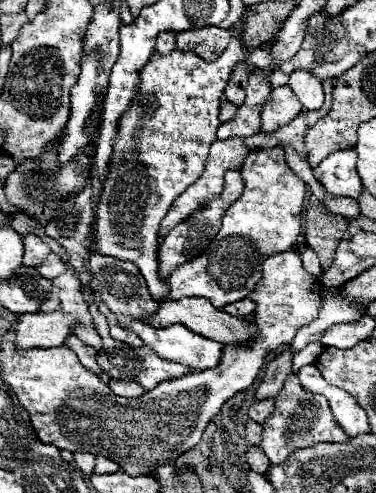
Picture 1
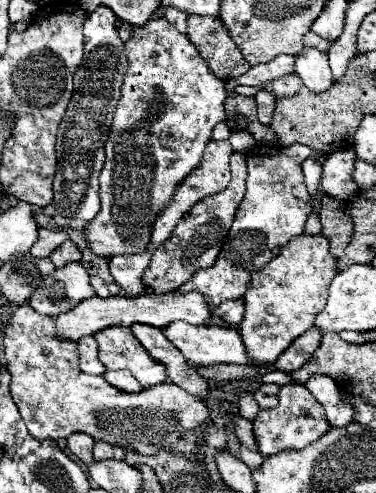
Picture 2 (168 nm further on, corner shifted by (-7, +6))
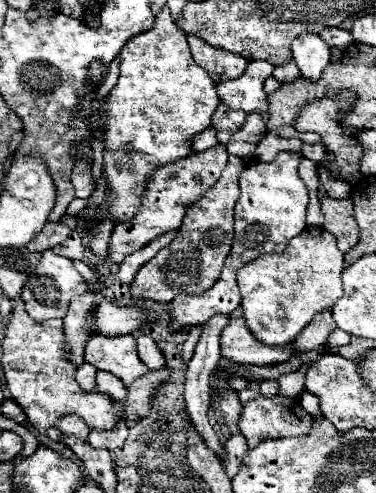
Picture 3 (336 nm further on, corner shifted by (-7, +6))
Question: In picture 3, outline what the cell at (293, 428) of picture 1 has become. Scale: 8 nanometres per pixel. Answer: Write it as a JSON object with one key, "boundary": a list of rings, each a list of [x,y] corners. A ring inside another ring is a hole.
{"boundary":[[[275,396],[275,398],[255,398],[243,406],[241,420],[239,420],[239,430],[247,438],[249,448],[255,448],[267,438],[287,438],[287,436],[307,436],[313,426],[313,416],[305,412],[301,402],[297,398],[287,398],[287,396]]]}

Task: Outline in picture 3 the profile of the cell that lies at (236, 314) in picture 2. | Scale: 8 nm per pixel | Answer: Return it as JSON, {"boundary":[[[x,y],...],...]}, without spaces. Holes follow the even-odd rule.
{"boundary":[[[215,314],[209,322],[203,324],[203,332],[201,332],[201,338],[197,342],[197,348],[195,348],[195,354],[187,366],[187,380],[185,380],[185,406],[187,406],[187,412],[189,412],[189,418],[191,418],[191,424],[195,426],[195,430],[199,432],[199,436],[203,438],[203,442],[209,446],[209,450],[219,458],[219,460],[225,460],[227,452],[223,448],[223,444],[219,442],[213,426],[209,424],[207,420],[207,408],[209,408],[209,402],[211,402],[211,390],[209,390],[209,378],[213,374],[213,370],[217,368],[217,362],[221,360],[221,352],[219,352],[219,334],[221,330],[231,322],[231,316],[223,316],[223,314]]]}

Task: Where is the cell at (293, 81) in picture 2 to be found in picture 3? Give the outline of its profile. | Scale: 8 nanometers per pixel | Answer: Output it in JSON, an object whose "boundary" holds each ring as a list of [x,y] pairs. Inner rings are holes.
{"boundary":[[[291,60],[291,62],[283,64],[283,66],[277,66],[277,68],[273,70],[273,76],[275,76],[281,84],[285,84],[285,82],[293,82],[293,80],[297,80],[297,78],[299,78],[299,70],[297,70],[295,62]]]}

